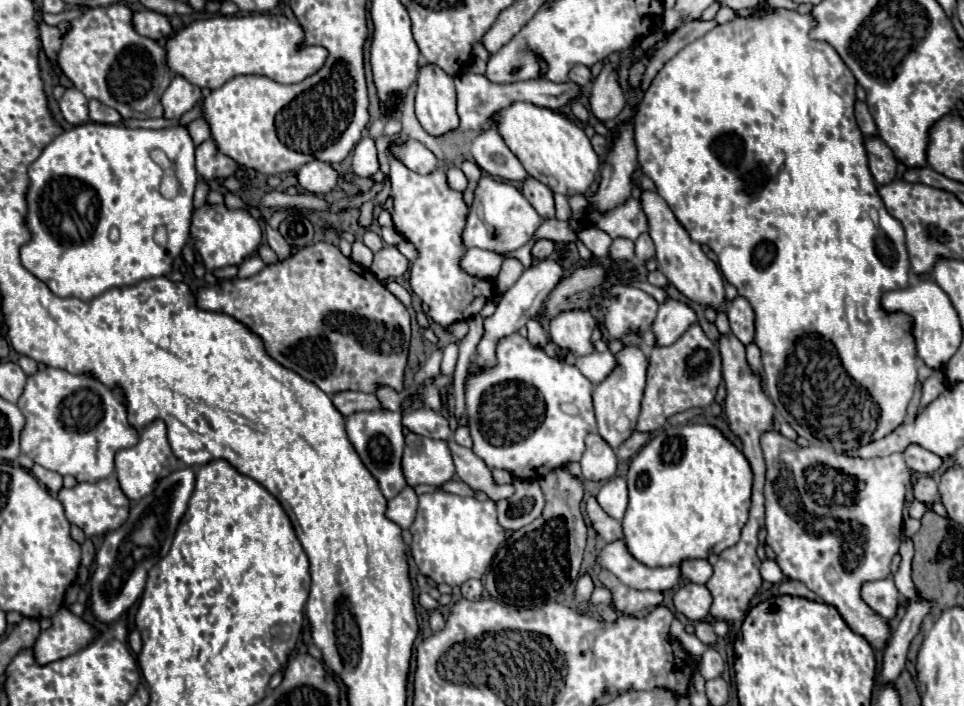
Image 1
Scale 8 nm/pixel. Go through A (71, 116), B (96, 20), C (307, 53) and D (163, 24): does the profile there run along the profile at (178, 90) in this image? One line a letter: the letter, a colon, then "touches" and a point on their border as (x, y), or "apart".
A: apart
B: touches (163, 94)
C: touches (187, 80)
D: apart

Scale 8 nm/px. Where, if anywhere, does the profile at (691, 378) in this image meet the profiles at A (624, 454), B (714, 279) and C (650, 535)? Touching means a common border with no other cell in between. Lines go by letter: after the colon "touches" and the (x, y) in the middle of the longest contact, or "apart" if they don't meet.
A: touches (643, 432)
B: apart
C: touches (658, 430)

